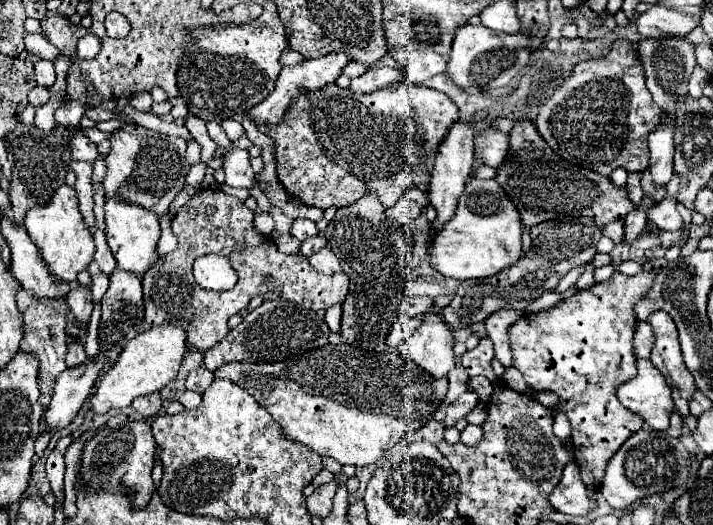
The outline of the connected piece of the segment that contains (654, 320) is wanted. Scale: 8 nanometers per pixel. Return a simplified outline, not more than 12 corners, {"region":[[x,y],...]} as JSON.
{"region":[[648,316],[656,338],[650,360],[672,388],[682,418],[696,384],[684,366],[676,324]]}

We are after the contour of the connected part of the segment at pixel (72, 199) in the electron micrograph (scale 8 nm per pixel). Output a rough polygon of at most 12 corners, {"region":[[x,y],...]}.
{"region":[[74,188],[28,210],[50,272],[74,282],[96,248]]}

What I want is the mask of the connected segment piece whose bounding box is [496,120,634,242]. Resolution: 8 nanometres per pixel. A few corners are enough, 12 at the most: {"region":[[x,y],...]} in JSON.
{"region":[[530,120],[510,132],[496,182],[522,226],[588,216],[624,240],[634,204],[572,168]]}

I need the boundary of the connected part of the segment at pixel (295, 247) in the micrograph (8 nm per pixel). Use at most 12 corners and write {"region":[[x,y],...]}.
{"region":[[290,233],[279,235],[275,243],[288,255],[300,251],[301,242]]}

